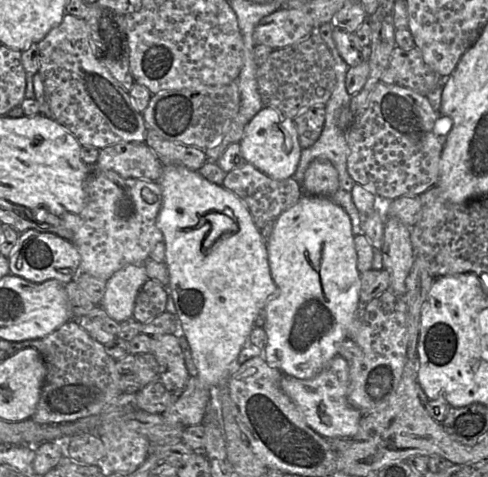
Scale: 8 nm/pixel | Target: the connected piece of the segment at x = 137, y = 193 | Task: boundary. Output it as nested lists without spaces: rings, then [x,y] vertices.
[[[90,168],[84,208],[80,213],[65,213],[60,218],[73,232],[72,243],[80,254],[80,272],[107,280],[126,265],[144,264],[155,245],[164,241],[156,225],[162,188],[159,181],[123,178],[113,171]]]

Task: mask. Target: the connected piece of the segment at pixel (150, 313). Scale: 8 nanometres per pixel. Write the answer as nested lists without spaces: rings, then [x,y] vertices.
[[[148,279],[138,292],[132,318],[141,324],[152,321],[165,311],[166,298],[164,287]]]

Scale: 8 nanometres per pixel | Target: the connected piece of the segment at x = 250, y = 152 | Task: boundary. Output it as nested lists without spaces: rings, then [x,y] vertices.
[[[263,107],[247,124],[239,142],[245,161],[276,180],[294,176],[302,152],[297,129],[290,119],[272,107]]]

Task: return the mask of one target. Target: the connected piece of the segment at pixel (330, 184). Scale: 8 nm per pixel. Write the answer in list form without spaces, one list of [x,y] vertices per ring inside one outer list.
[[[317,158],[309,164],[302,182],[304,194],[330,197],[338,187],[338,172],[330,161]]]

